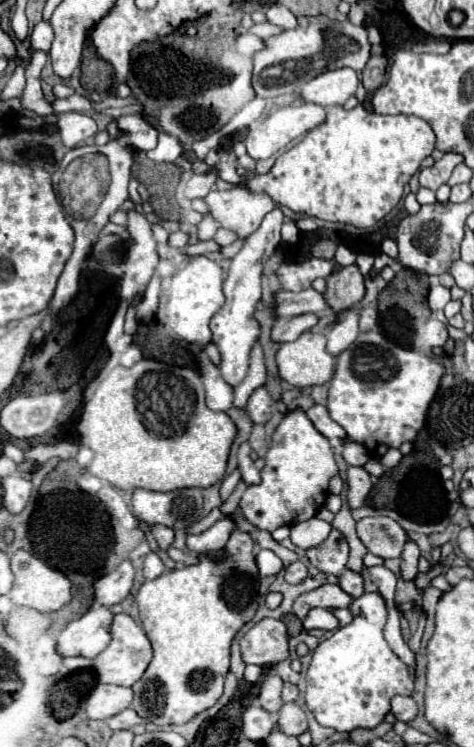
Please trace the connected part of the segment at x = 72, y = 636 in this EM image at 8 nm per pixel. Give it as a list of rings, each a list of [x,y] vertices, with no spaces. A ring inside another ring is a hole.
[[[95,605],[79,619],[71,621],[57,637],[57,651],[63,657],[97,657],[111,643],[113,607]]]

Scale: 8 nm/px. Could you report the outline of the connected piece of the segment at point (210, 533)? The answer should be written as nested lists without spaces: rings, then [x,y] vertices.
[[[223,517],[213,527],[199,535],[187,535],[187,547],[197,553],[213,553],[221,551],[225,547],[225,541],[229,539],[229,533],[235,529],[235,523],[229,517]]]

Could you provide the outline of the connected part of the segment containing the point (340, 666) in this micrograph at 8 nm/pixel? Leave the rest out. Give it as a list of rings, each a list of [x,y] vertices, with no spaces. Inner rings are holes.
[[[363,593],[351,603],[353,621],[349,625],[337,627],[327,639],[323,639],[313,651],[311,665],[307,669],[307,709],[315,715],[317,723],[323,727],[331,727],[337,731],[353,731],[357,727],[377,727],[385,713],[391,709],[389,701],[393,695],[411,695],[413,693],[413,677],[409,675],[409,667],[391,651],[383,637],[383,625],[387,621],[387,605],[381,593]]]

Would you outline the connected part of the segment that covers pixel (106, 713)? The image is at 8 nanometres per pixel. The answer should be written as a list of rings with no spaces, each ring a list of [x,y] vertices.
[[[97,685],[85,703],[85,713],[89,715],[89,719],[107,719],[127,709],[131,701],[133,691],[129,687]]]

